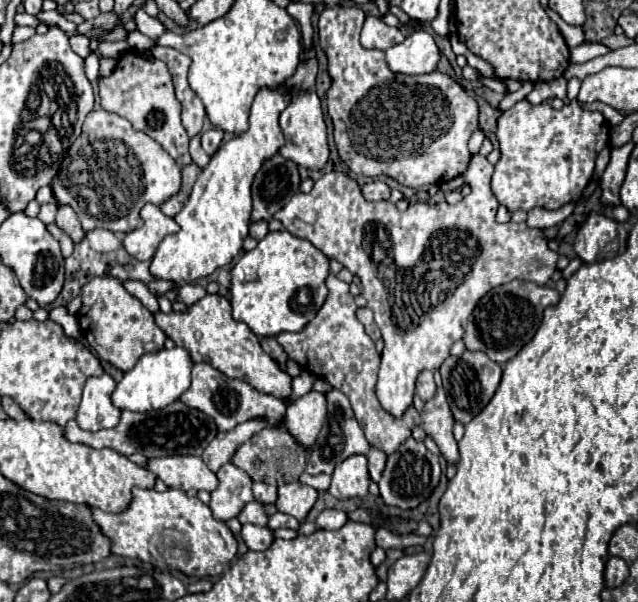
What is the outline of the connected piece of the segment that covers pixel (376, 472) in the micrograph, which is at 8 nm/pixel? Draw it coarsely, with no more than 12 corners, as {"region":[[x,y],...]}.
{"region":[[371,447],[367,453],[371,481],[381,479],[387,455]]}

